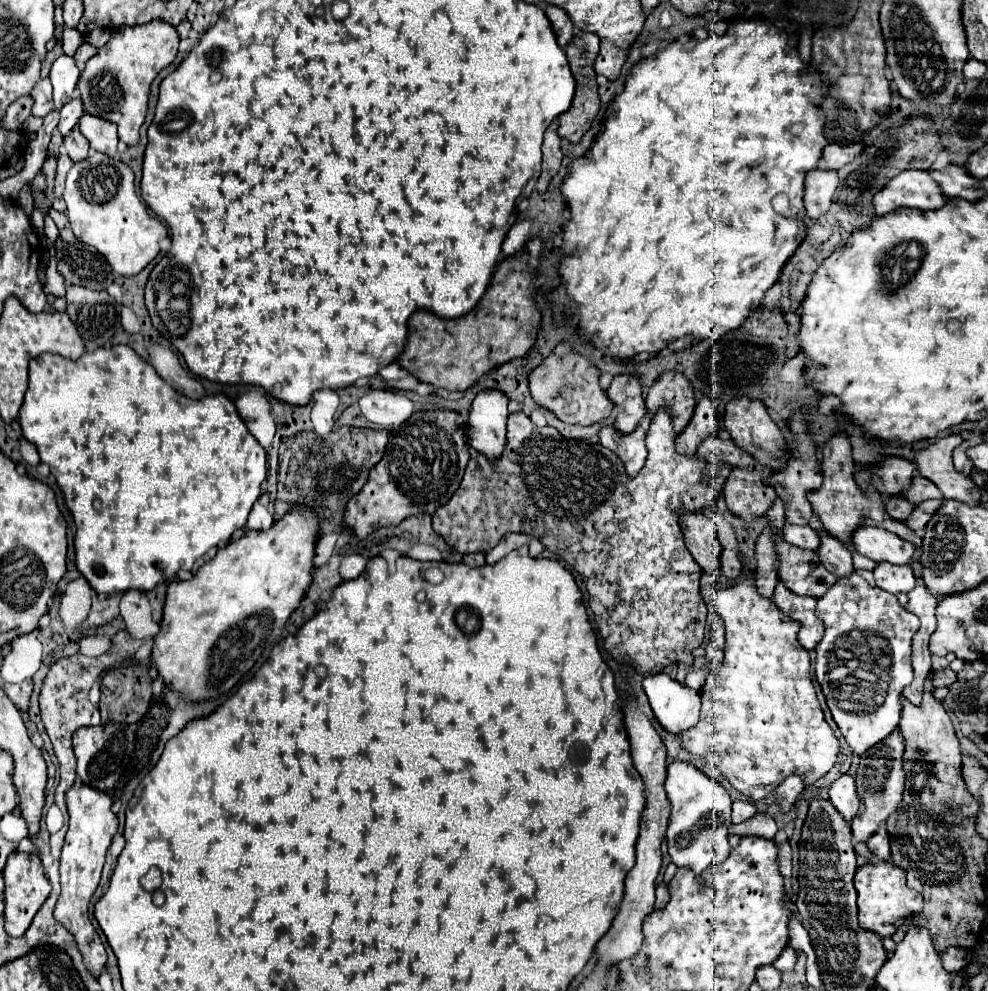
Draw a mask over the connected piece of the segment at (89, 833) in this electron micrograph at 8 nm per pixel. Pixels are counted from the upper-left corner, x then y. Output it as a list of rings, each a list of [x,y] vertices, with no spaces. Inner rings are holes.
[[[76,783],[66,791],[66,805],[68,805],[68,833],[66,841],[60,853],[60,885],[62,895],[58,899],[58,905],[54,909],[54,917],[66,925],[76,937],[78,949],[84,955],[86,967],[92,971],[92,975],[100,975],[104,963],[106,963],[106,949],[100,941],[100,935],[96,927],[90,921],[88,905],[92,899],[92,893],[96,891],[100,883],[100,873],[104,865],[106,851],[112,843],[114,833],[118,831],[118,817],[112,813],[112,797],[106,791],[94,789],[86,783]]]

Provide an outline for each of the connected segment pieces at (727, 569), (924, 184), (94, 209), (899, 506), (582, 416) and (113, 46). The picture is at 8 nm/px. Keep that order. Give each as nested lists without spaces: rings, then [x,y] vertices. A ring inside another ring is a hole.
[[[722,549],[722,553],[720,553],[720,573],[730,577],[730,579],[736,579],[742,573],[742,563],[740,563],[738,551]]]
[[[904,169],[874,195],[876,215],[886,215],[898,207],[940,209],[946,199],[936,181],[922,169]]]
[[[92,151],[84,161],[74,163],[74,167],[68,171],[64,201],[68,203],[68,219],[74,235],[98,249],[114,273],[124,277],[136,275],[160,253],[158,241],[166,237],[166,227],[162,221],[148,215],[134,189],[134,173],[126,163],[100,151]],[[80,179],[102,179],[104,197],[100,201],[98,197],[88,199]]]
[[[886,497],[884,503],[886,503],[886,513],[890,513],[890,517],[896,521],[904,521],[914,509],[914,505],[910,505],[910,501],[906,501],[904,497]]]
[[[562,341],[530,375],[530,395],[532,399],[556,413],[564,423],[592,425],[606,419],[614,405],[606,397],[606,391],[600,387],[600,369],[592,365],[584,355],[576,353],[568,341]]]
[[[150,21],[144,25],[114,29],[108,43],[100,47],[98,53],[86,63],[78,81],[84,109],[90,115],[116,123],[118,135],[126,145],[138,145],[138,131],[148,109],[150,83],[174,61],[178,43],[180,37],[176,29],[166,21]]]

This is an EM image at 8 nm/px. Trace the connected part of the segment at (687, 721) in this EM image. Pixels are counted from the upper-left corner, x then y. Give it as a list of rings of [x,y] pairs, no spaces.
[[[666,673],[644,677],[644,691],[660,725],[670,733],[682,733],[700,719],[700,695],[696,689],[670,679]]]

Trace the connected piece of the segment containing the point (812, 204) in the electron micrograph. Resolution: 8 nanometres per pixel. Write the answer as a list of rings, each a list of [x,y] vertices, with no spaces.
[[[814,169],[806,173],[806,191],[804,191],[804,207],[810,219],[818,219],[830,209],[832,197],[840,185],[836,171]]]

